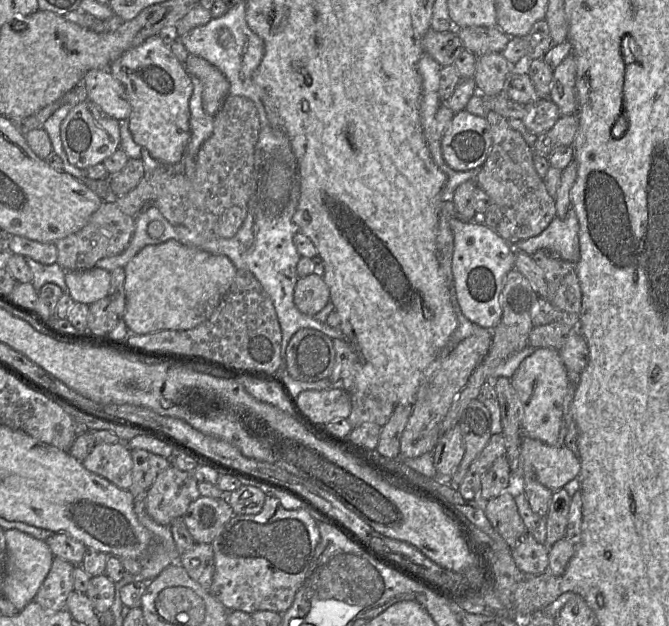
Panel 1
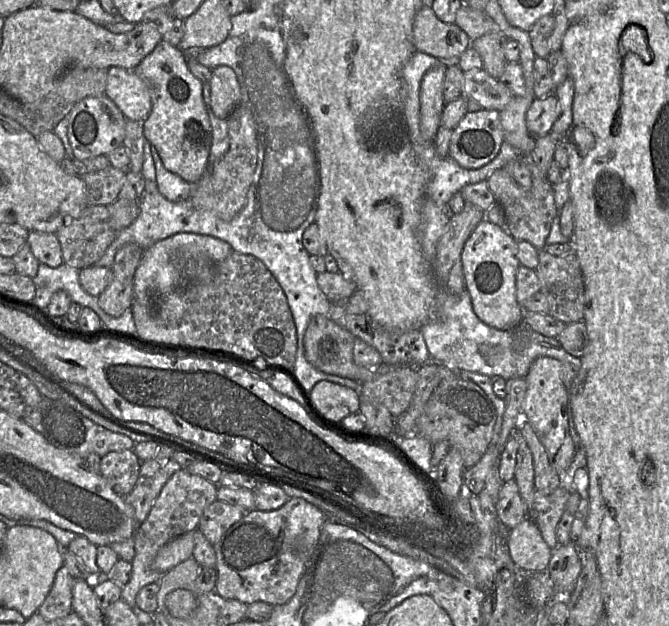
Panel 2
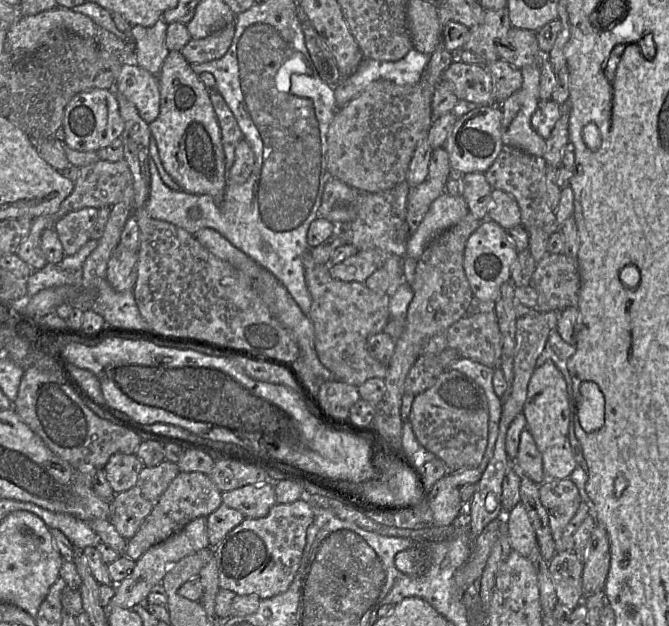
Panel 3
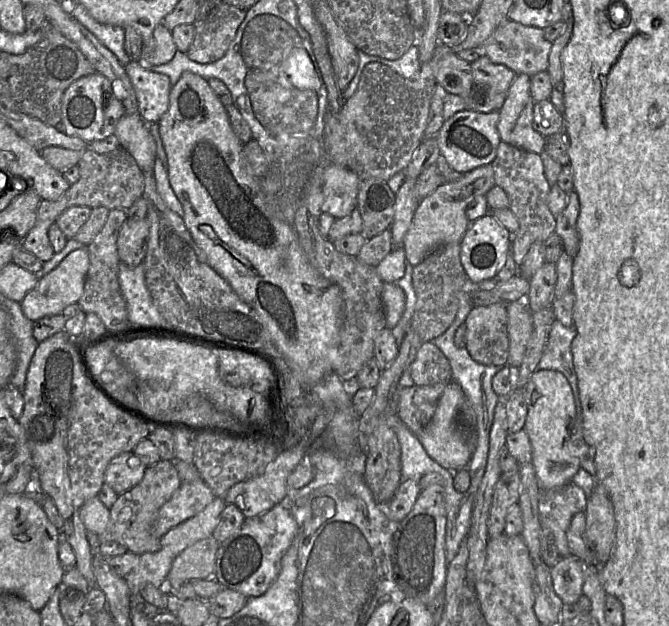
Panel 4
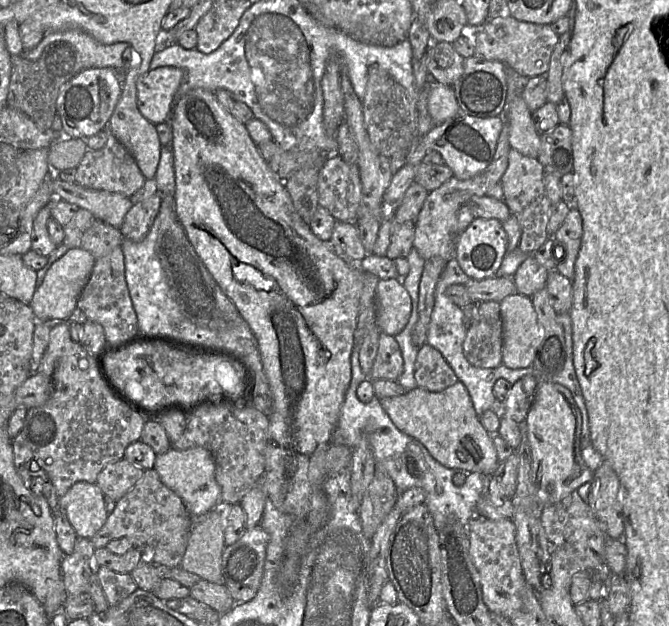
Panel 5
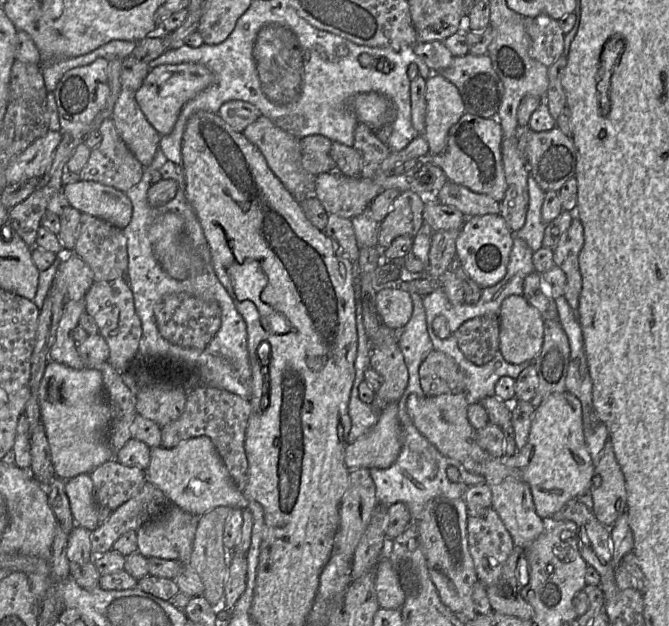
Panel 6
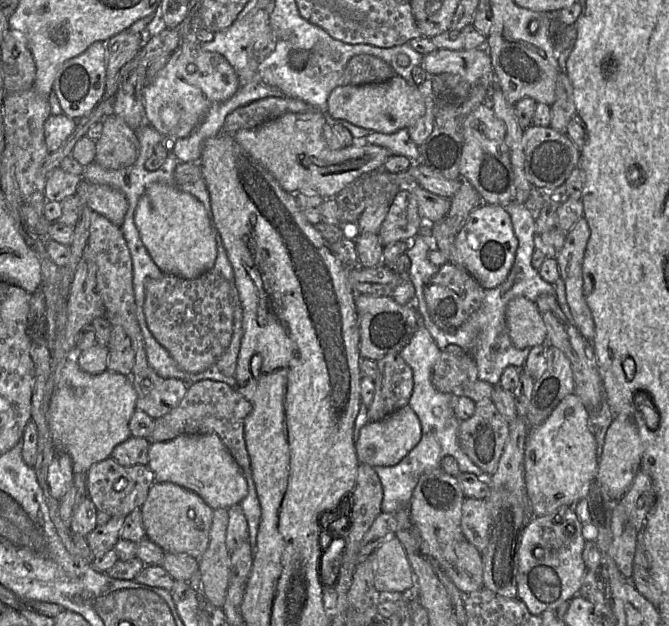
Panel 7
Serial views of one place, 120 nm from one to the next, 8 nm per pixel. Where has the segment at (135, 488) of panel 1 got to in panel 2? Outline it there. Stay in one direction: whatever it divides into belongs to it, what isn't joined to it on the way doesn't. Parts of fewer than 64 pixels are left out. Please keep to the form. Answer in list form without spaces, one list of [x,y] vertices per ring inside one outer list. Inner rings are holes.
[[[172,458],[141,462],[138,480],[133,490],[125,496],[136,517],[136,531],[148,516],[165,483],[180,469],[181,466]]]

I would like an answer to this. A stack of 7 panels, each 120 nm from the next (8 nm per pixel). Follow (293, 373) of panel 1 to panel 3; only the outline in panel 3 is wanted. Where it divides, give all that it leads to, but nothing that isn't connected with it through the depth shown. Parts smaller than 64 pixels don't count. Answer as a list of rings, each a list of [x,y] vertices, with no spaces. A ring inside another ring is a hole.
[[[310,249],[304,254],[303,266],[306,286],[311,295],[311,307],[308,316],[314,329],[314,349],[321,364],[337,380],[356,387],[370,378],[383,379],[387,372],[387,366],[370,355],[367,349],[367,339],[369,336],[383,331],[389,319],[389,294],[374,292],[364,282],[345,282],[334,279],[329,274],[329,265],[316,263],[310,254]],[[494,310],[473,313],[461,317],[445,331],[429,338],[421,349],[421,354],[435,355],[447,348],[456,349],[461,357],[468,358],[491,368],[499,368],[503,340]]]

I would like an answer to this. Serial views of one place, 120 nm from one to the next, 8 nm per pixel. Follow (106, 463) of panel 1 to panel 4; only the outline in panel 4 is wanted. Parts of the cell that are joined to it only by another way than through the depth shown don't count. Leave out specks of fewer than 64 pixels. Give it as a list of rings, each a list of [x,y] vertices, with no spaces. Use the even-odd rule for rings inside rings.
[[[133,452],[121,453],[109,461],[104,482],[119,494],[137,485],[146,468],[144,462]]]

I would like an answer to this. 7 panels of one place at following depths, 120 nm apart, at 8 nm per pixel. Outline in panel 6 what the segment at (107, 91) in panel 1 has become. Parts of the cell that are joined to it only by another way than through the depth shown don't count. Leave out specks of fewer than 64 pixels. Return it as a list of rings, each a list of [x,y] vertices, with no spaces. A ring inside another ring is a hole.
[[[166,64],[150,68],[134,98],[147,121],[160,136],[172,132],[182,107],[213,82],[211,71],[202,64]]]

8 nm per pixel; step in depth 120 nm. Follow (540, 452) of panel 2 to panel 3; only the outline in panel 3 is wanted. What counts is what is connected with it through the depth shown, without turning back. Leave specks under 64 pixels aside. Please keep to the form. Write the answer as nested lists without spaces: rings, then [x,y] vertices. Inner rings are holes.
[[[527,428],[521,433],[514,466],[522,476],[527,476],[538,485],[546,480],[543,471],[542,455],[536,446],[531,432]]]

